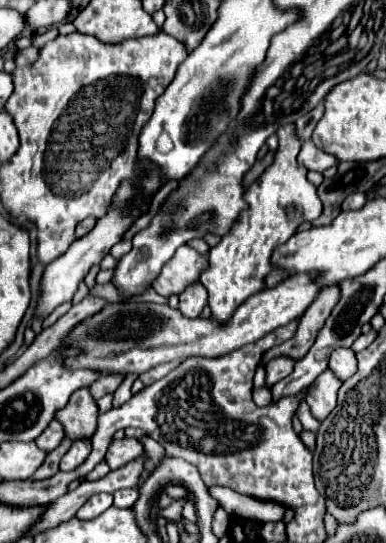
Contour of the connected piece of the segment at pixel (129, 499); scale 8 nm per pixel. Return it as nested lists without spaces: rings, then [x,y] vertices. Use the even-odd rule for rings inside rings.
[[[131,487],[131,489],[119,489],[119,491],[113,493],[113,497],[115,497],[115,503],[113,503],[113,505],[115,505],[115,507],[133,507],[135,501],[139,499],[137,495],[139,495],[137,487]]]

